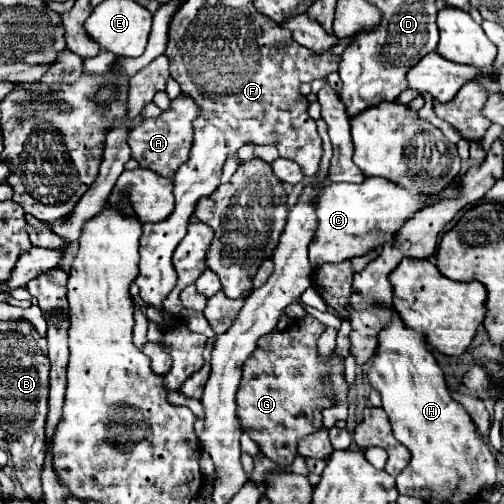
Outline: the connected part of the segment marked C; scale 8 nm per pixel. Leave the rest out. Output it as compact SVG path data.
M366 178L362 184L336 184L328 182L316 190L314 208L318 218L318 228L314 234L314 244L310 244L310 264L318 268L326 262L344 262L354 256L364 256L366 252L380 248L384 242L392 240L400 226L412 218L418 210L440 202L442 198L456 198L458 182L444 188L436 196L410 196L398 184L390 184L384 178Z

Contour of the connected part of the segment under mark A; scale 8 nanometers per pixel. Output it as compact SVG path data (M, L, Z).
M180 94L172 100L170 110L164 110L160 118L148 118L142 126L130 132L128 144L132 148L132 158L140 162L140 168L150 168L166 178L174 178L180 164L188 160L192 148L192 120L198 116L198 106L186 96Z

